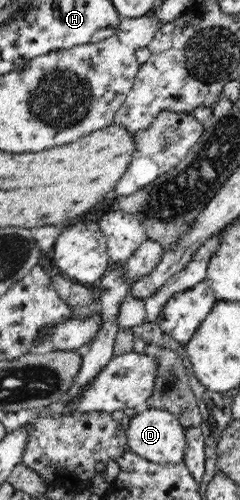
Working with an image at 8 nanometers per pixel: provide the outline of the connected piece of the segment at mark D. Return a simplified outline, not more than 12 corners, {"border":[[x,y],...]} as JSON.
{"border":[[142,407],[128,447],[153,464],[184,464],[186,429],[165,410]]}

